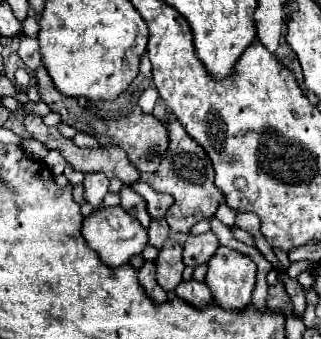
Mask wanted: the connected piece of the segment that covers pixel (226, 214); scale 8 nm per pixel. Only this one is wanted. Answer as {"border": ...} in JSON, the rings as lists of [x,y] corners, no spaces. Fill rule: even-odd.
{"border":[[[222,202],[222,204],[218,206],[216,218],[218,218],[220,222],[224,222],[226,226],[234,226],[234,218],[236,218],[236,212],[234,212],[234,210],[230,210],[230,206]]]}

